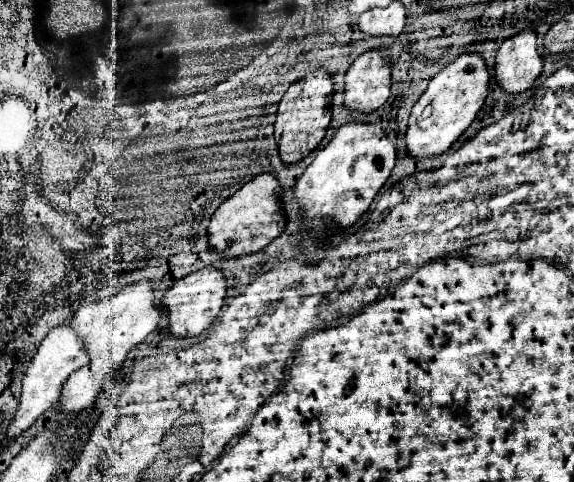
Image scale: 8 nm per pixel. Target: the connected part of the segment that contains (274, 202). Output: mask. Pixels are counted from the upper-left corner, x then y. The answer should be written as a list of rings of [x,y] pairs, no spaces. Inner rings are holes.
[[[263,173],[245,183],[235,191],[221,207],[213,213],[207,227],[209,247],[221,251],[223,257],[241,257],[265,249],[285,229],[285,215],[281,211],[281,185],[273,173]]]

